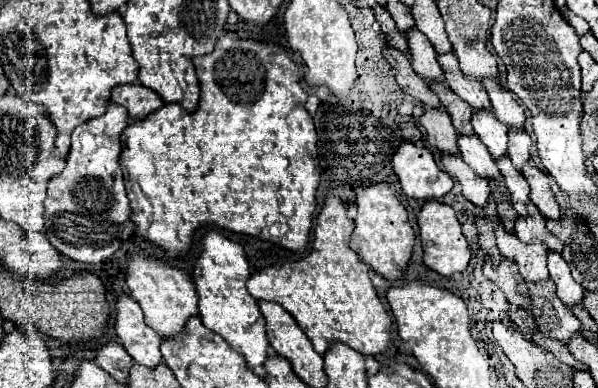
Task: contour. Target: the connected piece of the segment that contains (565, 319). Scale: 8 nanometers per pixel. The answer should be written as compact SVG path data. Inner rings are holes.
M546 280L546 284L530 284L530 296L536 326L544 336L568 344L572 336L582 332L580 320L560 304L552 280Z

